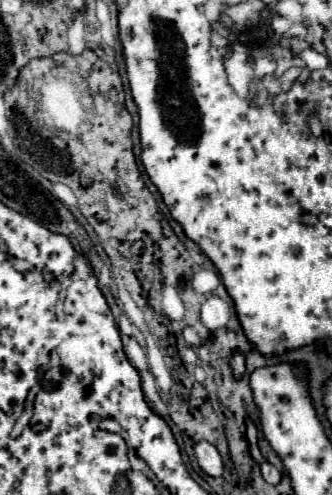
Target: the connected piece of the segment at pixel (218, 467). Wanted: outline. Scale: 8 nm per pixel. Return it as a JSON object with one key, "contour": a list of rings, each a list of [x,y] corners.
{"contour":[[[209,442],[195,444],[195,456],[205,474],[209,474],[213,478],[219,478],[223,474],[223,460],[213,444],[209,444]]]}

